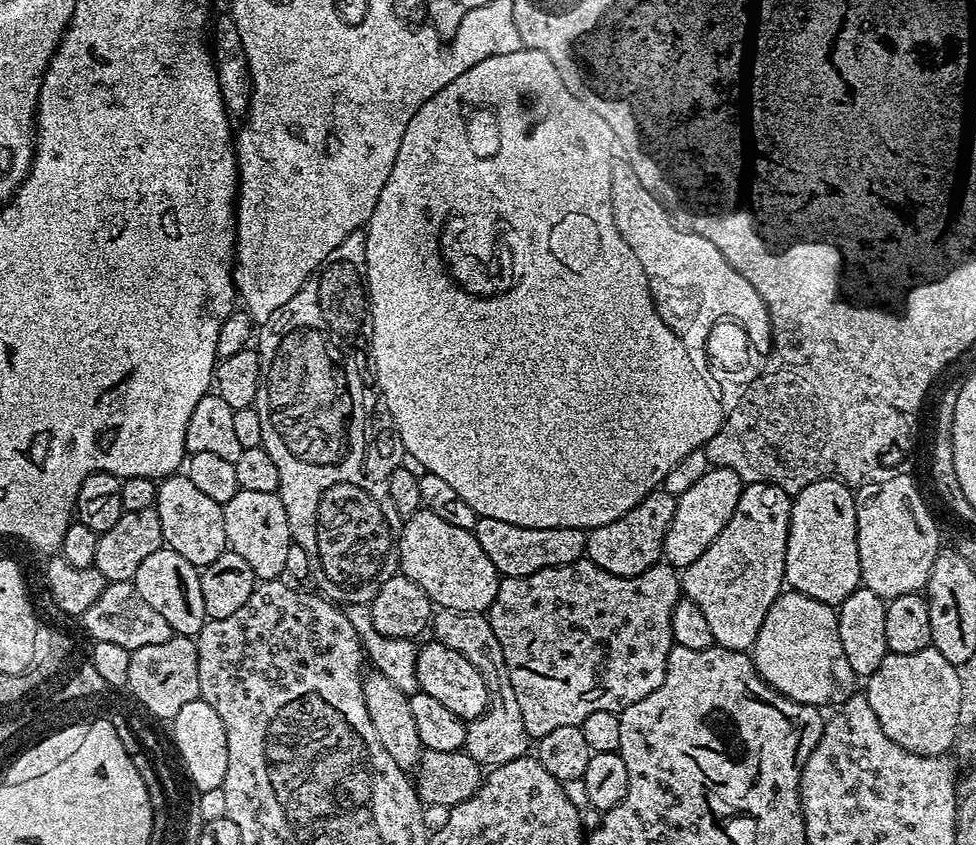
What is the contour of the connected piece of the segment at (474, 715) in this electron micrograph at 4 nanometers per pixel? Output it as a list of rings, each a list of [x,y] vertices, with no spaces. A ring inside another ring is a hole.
[[[434,638],[429,644],[420,644],[416,650],[416,687],[419,691],[430,694],[430,698],[442,702],[450,714],[458,714],[465,722],[476,720],[488,709],[490,703],[490,684],[476,665],[470,663],[458,650],[442,646]]]

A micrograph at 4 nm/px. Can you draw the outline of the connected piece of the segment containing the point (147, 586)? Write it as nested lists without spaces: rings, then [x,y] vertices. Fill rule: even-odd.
[[[165,546],[150,554],[150,558],[142,558],[142,566],[138,566],[134,583],[142,602],[147,602],[157,614],[162,614],[162,618],[170,622],[175,635],[195,638],[200,633],[206,619],[202,606],[200,572],[190,562],[186,562],[182,554]]]

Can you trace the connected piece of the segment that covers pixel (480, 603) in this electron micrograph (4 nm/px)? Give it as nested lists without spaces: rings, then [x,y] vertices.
[[[423,507],[401,523],[398,568],[406,578],[418,582],[418,586],[426,590],[437,609],[449,608],[459,612],[487,613],[502,579],[494,562],[486,558],[486,550],[478,546],[475,531],[467,532],[462,526],[453,526]]]

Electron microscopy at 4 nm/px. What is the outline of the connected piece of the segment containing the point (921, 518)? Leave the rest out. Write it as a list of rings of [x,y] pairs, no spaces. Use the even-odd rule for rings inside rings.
[[[888,476],[873,496],[868,496],[864,486],[857,487],[854,495],[861,585],[874,590],[885,602],[902,594],[923,593],[942,543],[919,486],[908,476]]]

